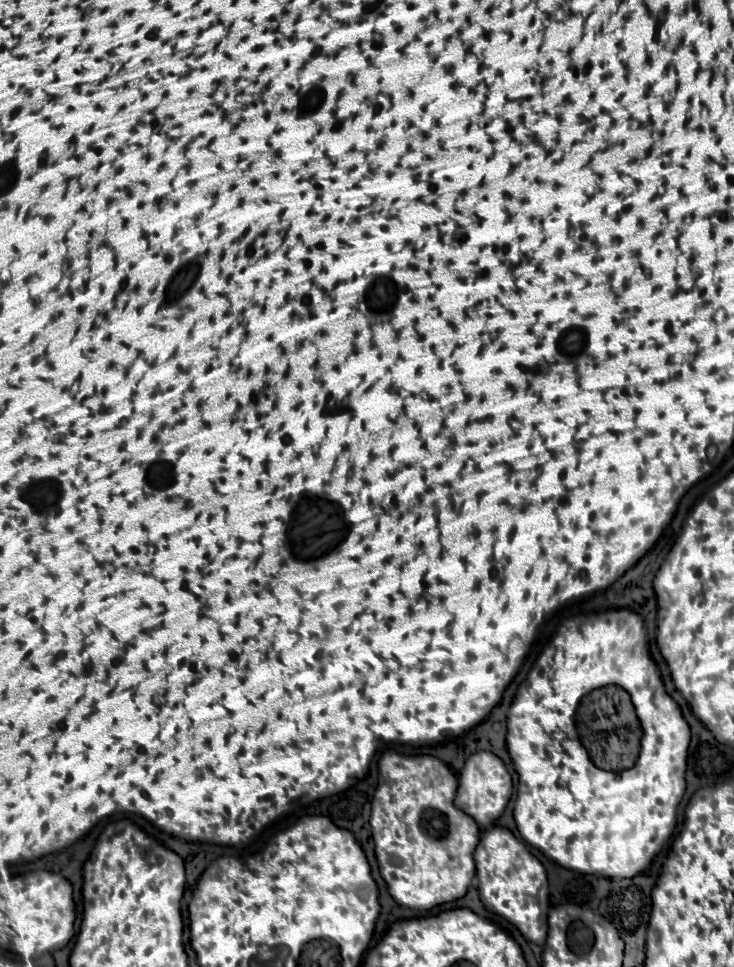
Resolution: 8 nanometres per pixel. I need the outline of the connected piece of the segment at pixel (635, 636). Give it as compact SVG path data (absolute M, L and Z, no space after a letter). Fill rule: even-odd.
M607 610L607 612L599 612L599 614L589 614L589 616L571 616L565 619L558 628L549 644L543 650L543 654L538 657L535 666L531 668L531 672L527 674L525 682L519 686L515 700L509 708L509 716L507 716L507 750L511 754L513 766L519 774L519 802L515 800L515 822L517 828L523 836L525 842L529 842L531 846L535 846L537 850L541 850L547 858L555 860L559 866L581 872L581 874L601 874L603 878L635 878L639 876L655 858L655 854L663 848L663 844L671 838L675 824L677 824L677 806L685 794L685 768L687 768L687 748L689 748L689 726L679 710L679 706L675 704L675 700L665 692L665 686L661 682L659 670L655 666L655 662L649 656L647 650L647 636L645 636L645 628L643 628L643 618L637 612L631 610ZM603 686L621 686L625 688L635 704L638 718L643 729L643 737L641 739L641 752L635 765L619 773L601 770L592 763L587 750L579 741L579 736L575 736L575 710L579 700L589 694L591 690L603 688Z

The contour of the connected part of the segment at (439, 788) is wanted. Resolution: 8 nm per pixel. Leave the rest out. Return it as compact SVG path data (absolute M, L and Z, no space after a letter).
M385 752L379 760L379 784L371 802L371 832L375 840L375 854L379 872L387 882L389 894L397 904L431 910L439 904L453 902L467 894L467 888L475 876L473 852L479 842L479 826L463 810L455 808L457 776L433 756L401 756L397 752Z

